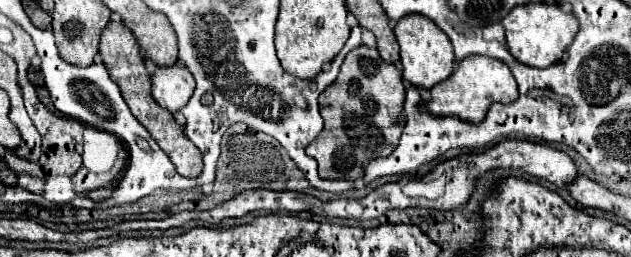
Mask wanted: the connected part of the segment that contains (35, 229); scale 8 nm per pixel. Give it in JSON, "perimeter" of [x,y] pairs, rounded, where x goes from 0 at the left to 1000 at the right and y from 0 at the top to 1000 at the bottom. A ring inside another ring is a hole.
{"perimeter":[[[25,852],[25,930],[32,938],[101,938],[101,907],[82,899],[48,852]]]}

